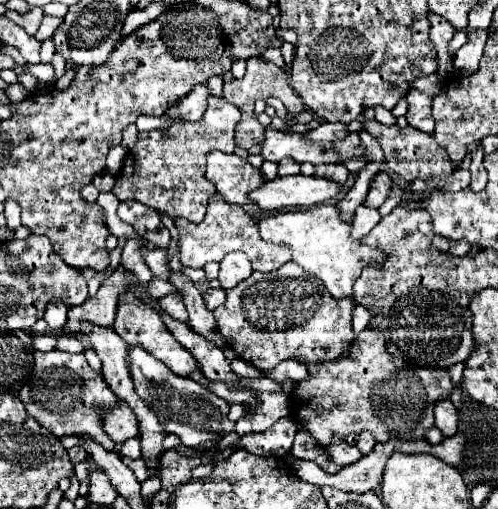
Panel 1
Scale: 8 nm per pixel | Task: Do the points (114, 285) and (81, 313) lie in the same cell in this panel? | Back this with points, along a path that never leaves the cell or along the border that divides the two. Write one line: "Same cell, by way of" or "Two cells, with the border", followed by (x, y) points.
Same cell, by way of (102, 308)

